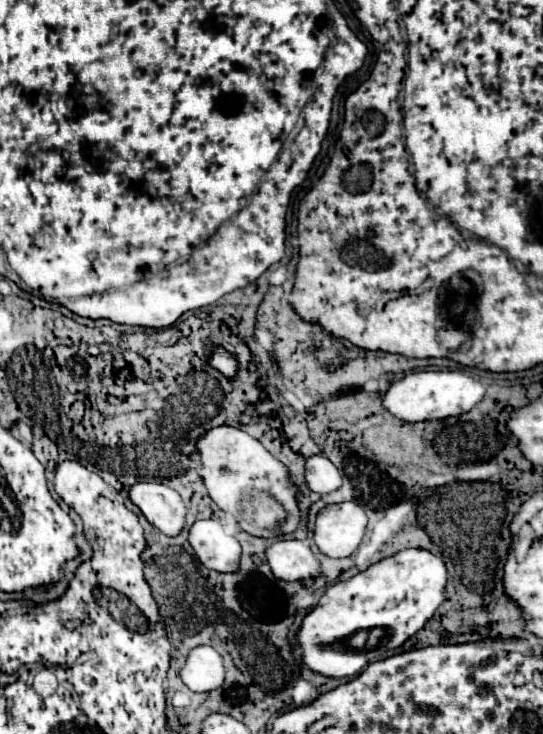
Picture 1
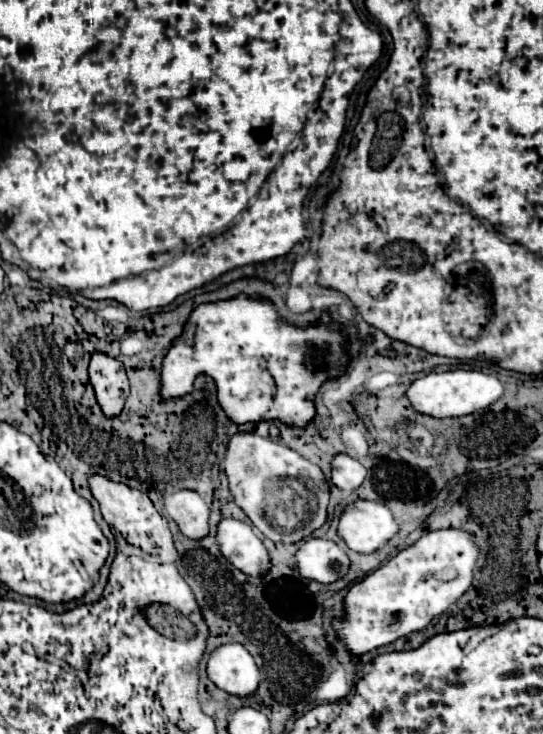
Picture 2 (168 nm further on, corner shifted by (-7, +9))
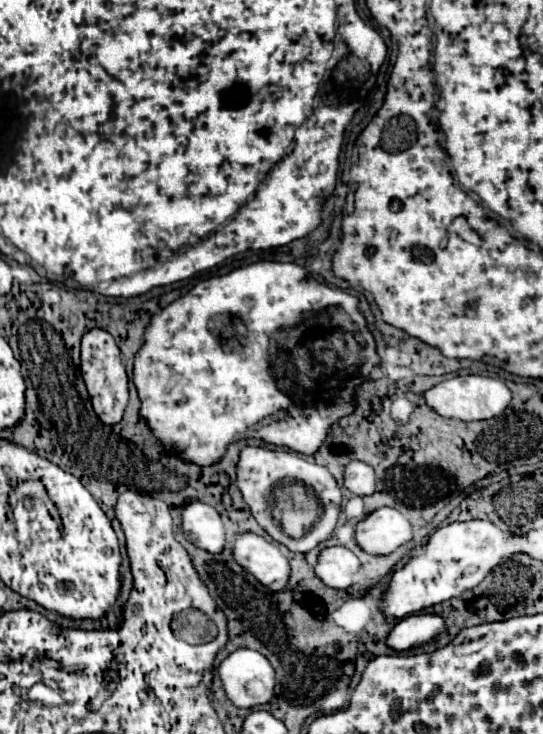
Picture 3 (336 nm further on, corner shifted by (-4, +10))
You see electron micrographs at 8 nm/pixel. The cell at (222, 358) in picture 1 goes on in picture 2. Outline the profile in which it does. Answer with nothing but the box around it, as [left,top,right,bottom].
[159,294,343,428]

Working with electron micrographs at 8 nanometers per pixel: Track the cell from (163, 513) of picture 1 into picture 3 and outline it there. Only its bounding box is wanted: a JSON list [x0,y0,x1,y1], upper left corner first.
[180,501,224,553]

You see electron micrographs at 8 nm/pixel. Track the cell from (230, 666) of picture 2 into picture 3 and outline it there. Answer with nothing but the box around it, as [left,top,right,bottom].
[218,649,274,707]

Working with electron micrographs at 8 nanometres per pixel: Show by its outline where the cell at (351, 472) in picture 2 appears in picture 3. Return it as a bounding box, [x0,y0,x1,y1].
[344,461,376,495]

